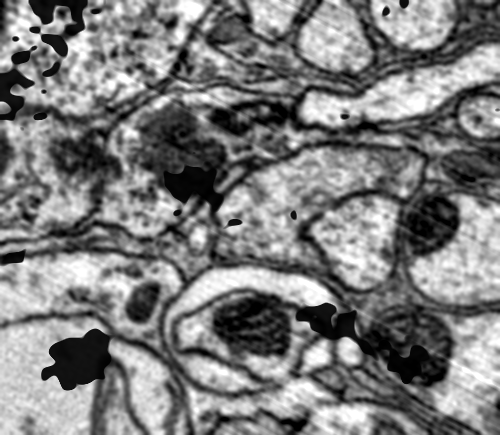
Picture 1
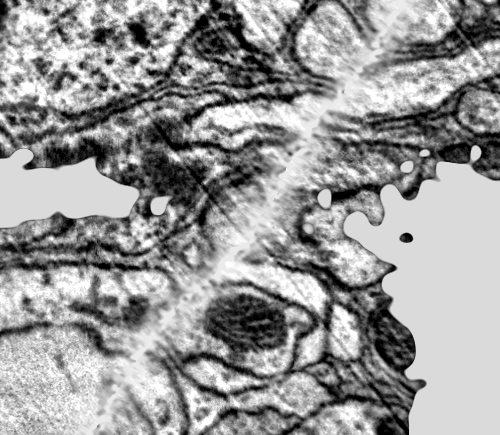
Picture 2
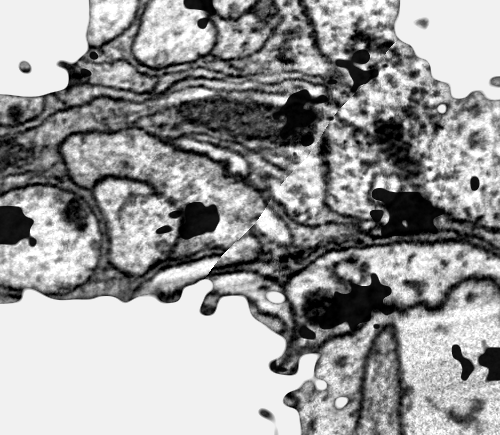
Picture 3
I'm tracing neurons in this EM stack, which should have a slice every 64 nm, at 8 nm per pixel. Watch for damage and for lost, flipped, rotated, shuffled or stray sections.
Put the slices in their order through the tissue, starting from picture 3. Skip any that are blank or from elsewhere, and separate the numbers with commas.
3, 1, 2

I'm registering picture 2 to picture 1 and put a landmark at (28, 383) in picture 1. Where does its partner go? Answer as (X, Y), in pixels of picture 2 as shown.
(24, 389)

